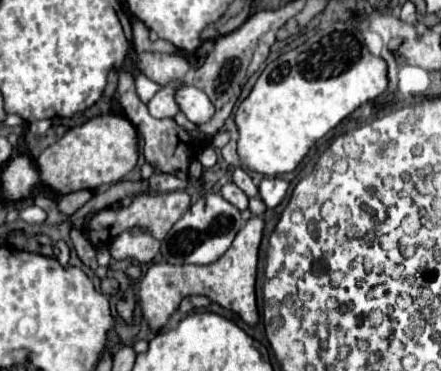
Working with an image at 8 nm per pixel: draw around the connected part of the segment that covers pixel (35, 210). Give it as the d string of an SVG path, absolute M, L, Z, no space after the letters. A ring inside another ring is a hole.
M31 205L25 207L25 209L21 209L19 217L21 217L23 221L27 221L28 224L41 224L46 220L47 214L41 208ZM39 213L41 213L41 215L39 215Z

